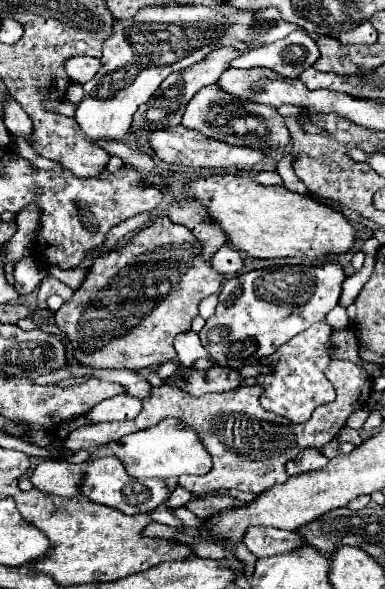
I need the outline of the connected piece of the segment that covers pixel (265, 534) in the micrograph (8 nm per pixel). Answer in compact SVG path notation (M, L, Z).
M249 527L245 531L243 543L255 557L281 555L281 553L289 553L289 551L305 545L297 533L281 531L281 529L273 529L273 527Z

